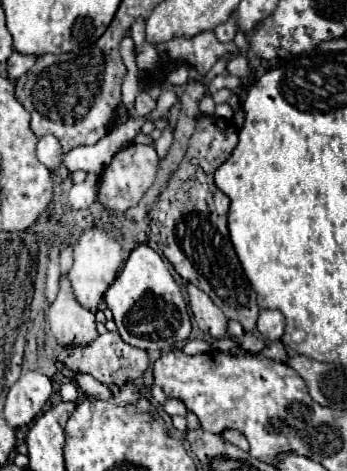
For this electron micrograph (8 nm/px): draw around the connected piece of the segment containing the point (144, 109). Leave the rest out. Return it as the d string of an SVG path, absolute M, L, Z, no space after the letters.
M137 93L133 113L135 115L149 115L155 109L155 99L151 99L147 93Z

